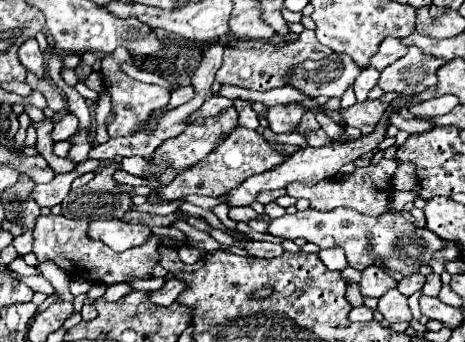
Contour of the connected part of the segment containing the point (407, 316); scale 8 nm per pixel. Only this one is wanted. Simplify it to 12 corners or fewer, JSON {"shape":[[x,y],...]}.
{"shape":[[389,289],[381,299],[381,315],[389,321],[411,321],[407,297]]}

